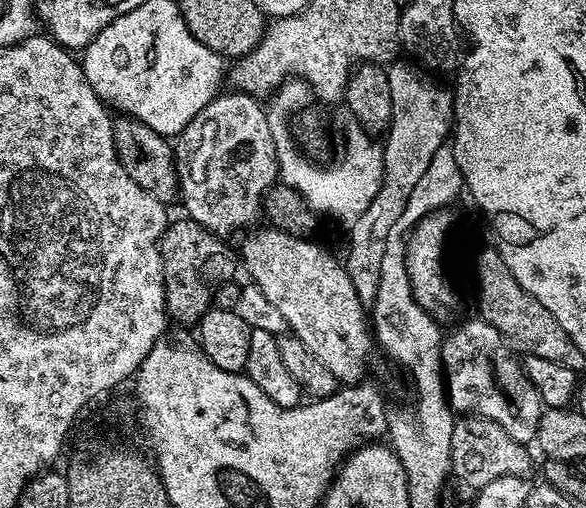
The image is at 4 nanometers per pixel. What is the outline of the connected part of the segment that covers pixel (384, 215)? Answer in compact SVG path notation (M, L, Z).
M393 60L387 66L387 77L391 95L391 121L386 129L387 141L383 142L383 185L367 206L365 213L358 217L351 227L348 253L344 256L344 268L359 301L370 307L375 301L380 281L380 270L385 252L386 238L393 228L410 193L418 180L426 173L437 149L445 144L451 134L455 120L453 94L440 87L429 72L421 66L406 61Z

